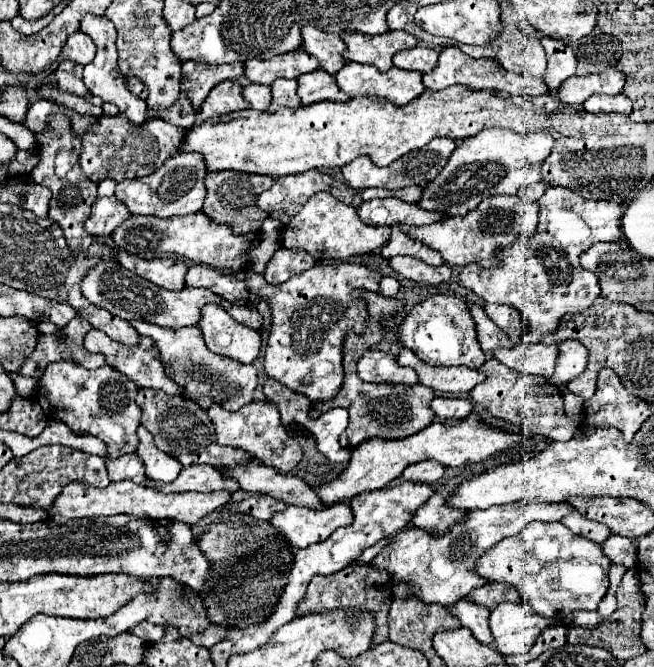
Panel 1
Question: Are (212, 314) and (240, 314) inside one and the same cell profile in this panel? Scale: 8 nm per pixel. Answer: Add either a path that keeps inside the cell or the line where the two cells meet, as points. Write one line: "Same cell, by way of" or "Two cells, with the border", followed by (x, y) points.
Two cells, with the border (197, 326), (197, 323), (201, 320), (201, 309), (209, 303), (216, 303), (223, 307), (235, 321), (251, 329), (259, 330)

